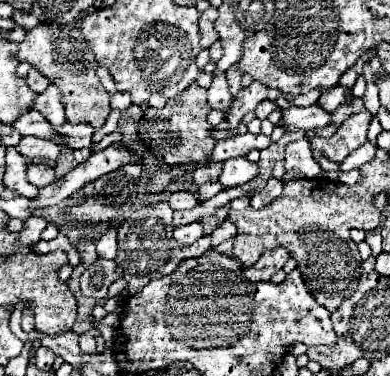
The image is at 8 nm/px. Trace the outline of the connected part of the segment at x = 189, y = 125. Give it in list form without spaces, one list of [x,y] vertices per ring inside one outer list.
[[[192,82],[182,94],[170,98],[164,108],[148,108],[138,122],[138,138],[146,150],[166,166],[184,166],[188,162],[204,164],[216,144],[212,138],[212,124],[208,122],[210,104],[206,100],[206,88],[200,88],[198,82]]]

